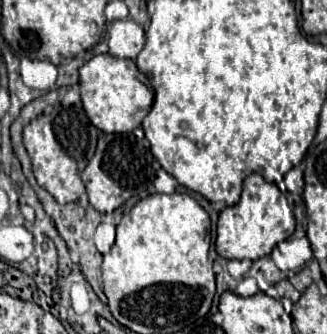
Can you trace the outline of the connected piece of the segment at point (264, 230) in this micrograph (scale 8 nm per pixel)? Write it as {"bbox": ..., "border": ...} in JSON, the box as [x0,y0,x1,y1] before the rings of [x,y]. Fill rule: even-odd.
{"bbox":[215,174,295,260],"border":[[[249,174],[243,186],[241,200],[235,206],[221,210],[217,222],[217,240],[215,250],[221,258],[235,260],[257,260],[261,256],[271,254],[271,250],[287,240],[295,232],[295,216],[287,204],[287,198],[281,190],[267,182],[261,174]]]}

